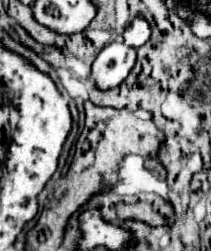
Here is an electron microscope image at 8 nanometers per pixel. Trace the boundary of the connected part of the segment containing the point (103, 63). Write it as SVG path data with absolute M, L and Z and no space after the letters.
M121 39L109 43L93 61L93 79L99 89L117 87L133 69L137 51L127 47Z

